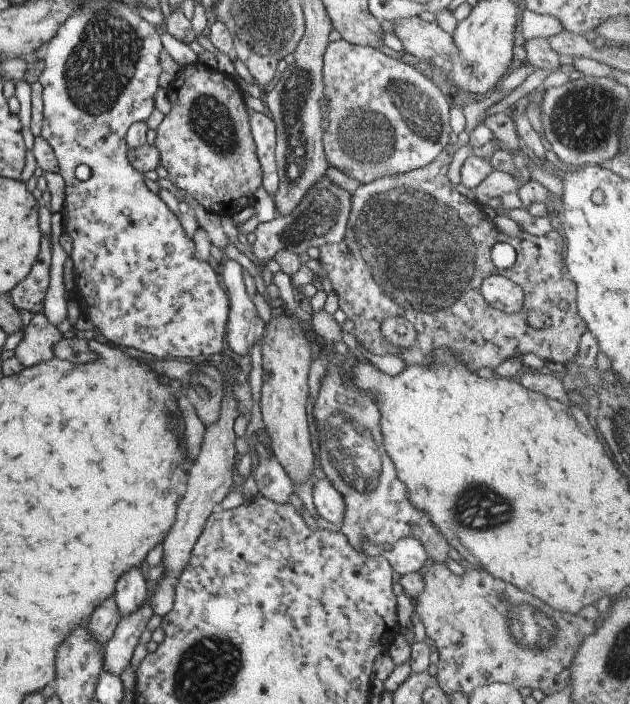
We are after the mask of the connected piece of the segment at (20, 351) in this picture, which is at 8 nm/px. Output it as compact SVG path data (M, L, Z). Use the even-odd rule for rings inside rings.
M43 302L41 303L41 310L34 315L30 320L30 323L25 328L24 337L19 342L15 349L15 357L23 364L24 367L34 366L36 363L50 360L55 356L53 353L53 346L63 337L64 335L58 331L56 325L53 325L46 315L43 313Z

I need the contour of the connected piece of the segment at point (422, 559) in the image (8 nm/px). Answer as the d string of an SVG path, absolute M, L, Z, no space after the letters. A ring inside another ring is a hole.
M414 536L400 539L396 544L393 544L390 550L386 550L383 556L388 559L394 572L398 572L401 576L408 573L418 573L430 562L426 549Z

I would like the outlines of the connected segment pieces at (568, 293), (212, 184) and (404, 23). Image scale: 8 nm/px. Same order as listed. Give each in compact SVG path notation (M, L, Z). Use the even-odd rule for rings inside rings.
M442 151L429 165L399 175L381 176L372 183L360 185L351 193L351 214L345 237L338 244L320 247L319 261L322 263L335 293L339 296L340 308L347 318L354 322L357 340L362 342L366 352L374 354L393 353L404 359L406 366L414 364L429 365L430 354L438 347L448 347L449 351L462 357L471 371L480 368L496 368L510 357L522 356L533 352L542 360L566 365L576 360L582 335L587 331L585 320L577 311L577 288L565 267L566 243L562 231L552 229L548 234L537 237L522 230L517 237L501 234L492 220L476 201L463 197L456 191L456 184L448 179L448 166L451 156ZM496 242L506 242L517 252L516 262L506 270L500 270L491 257L492 247ZM492 275L509 277L525 292L525 303L519 313L503 313L495 309L481 293L481 284L486 277ZM448 307L448 316L432 316L432 332L438 336L430 338L428 344L428 312L442 312ZM539 310L548 316L542 329L528 325L528 313ZM406 312L425 312L418 314L416 320L417 346L406 350L392 347L380 335L380 324L387 317L402 317L406 320Z
M203 62L194 63L192 65L185 65L180 67L176 80L170 84L167 88L167 97L172 105L171 112L164 117L164 120L160 122L156 130L156 148L160 153L161 165L168 171L168 179L177 188L181 188L192 196L200 203L204 208L210 212L234 217L241 210L246 207L250 207L255 202L254 192L263 186L263 170L257 155L257 146L255 145L254 137L252 136L249 114L247 113L248 106L246 105L246 95L242 92L234 77L229 76L226 73L219 72L217 69L207 67Z
M420 17L398 18L394 22L394 34L402 41L405 53L429 60L433 56L449 59L455 54L452 35L437 22L430 23Z

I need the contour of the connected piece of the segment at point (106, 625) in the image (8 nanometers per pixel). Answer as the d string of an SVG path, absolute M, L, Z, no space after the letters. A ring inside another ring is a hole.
M114 596L106 599L92 614L88 628L90 636L97 641L100 649L112 638L121 619Z

